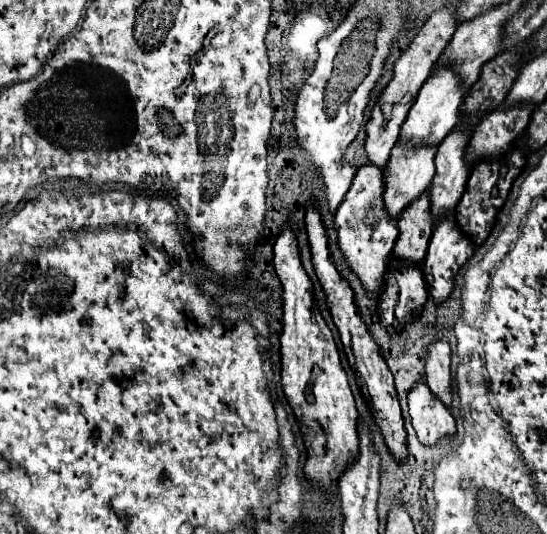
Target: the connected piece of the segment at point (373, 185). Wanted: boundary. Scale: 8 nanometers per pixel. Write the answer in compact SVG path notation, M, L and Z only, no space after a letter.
M363 165L345 195L343 203L335 213L335 229L339 249L349 265L349 269L363 281L367 295L379 295L383 289L383 273L387 273L387 257L397 241L397 225L387 217L383 205L383 171L373 165Z

